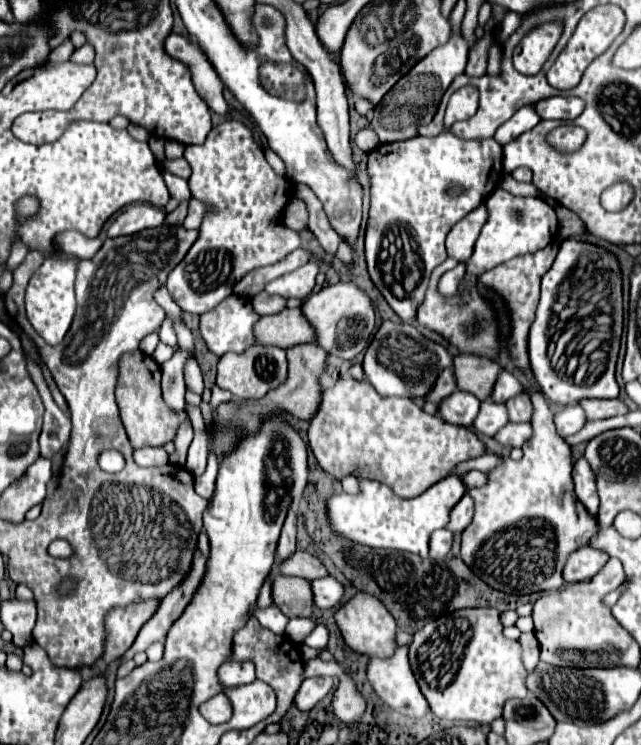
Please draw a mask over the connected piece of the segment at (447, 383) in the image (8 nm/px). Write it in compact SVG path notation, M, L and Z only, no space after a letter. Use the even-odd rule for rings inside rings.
M452 368L450 370L442 370L442 374L438 376L438 380L436 380L436 384L434 384L434 388L432 388L432 392L430 392L430 396L426 400L430 400L430 402L442 402L452 392L456 392L456 388L458 386L456 386L456 378L454 378Z

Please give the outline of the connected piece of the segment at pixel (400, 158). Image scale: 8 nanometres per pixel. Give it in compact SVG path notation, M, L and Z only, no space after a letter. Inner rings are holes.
M442 132L434 138L416 136L404 142L380 144L368 154L372 184L366 228L368 274L402 322L412 324L416 320L416 310L426 296L428 278L446 260L446 234L458 220L500 188L502 172L502 146L494 138L462 140L452 132ZM450 186L464 188L470 198L450 196ZM408 232L416 242L420 260L408 260Z

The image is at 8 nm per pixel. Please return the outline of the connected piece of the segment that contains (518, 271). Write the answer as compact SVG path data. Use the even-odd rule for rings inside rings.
M552 242L548 244L546 248L534 252L534 254L526 254L526 256L518 256L514 260L508 260L488 272L484 272L482 276L478 276L478 280L488 286L488 288L494 288L496 292L500 292L510 308L510 316L512 316L512 356L514 356L514 362L528 374L530 382L534 384L534 378L532 378L532 372L530 372L530 366L528 366L528 350L526 350L526 336L528 336L528 328L534 320L534 312L536 312L536 304L538 304L538 298L540 298L540 280L542 276L550 270L554 258L556 258L556 252L558 252L558 244Z

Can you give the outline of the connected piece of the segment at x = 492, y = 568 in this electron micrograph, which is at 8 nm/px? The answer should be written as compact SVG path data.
M530 394L530 398L534 404L534 414L530 420L534 436L526 442L526 446L522 446L524 458L518 462L502 460L502 464L498 464L496 470L490 470L486 474L488 482L484 486L470 490L470 496L476 502L476 510L474 520L462 532L462 560L488 586L502 590L506 594L532 594L542 590L558 590L564 584L562 568L566 564L566 558L570 556L572 550L586 546L598 530L598 522L594 522L588 514L578 514L576 510L578 500L574 496L574 484L570 476L572 454L566 440L556 432L554 412L540 394Z

